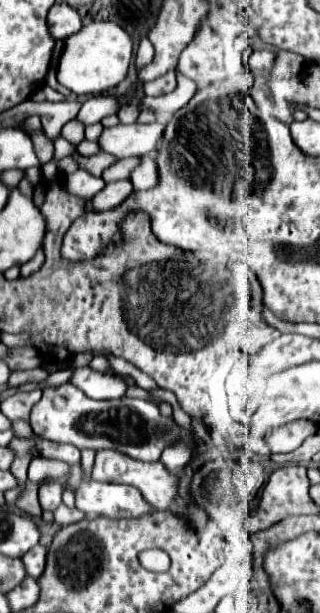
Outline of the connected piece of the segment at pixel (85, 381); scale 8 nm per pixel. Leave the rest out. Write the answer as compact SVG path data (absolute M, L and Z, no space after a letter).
M91 367L74 368L69 383L79 387L91 399L125 397L127 391L127 383L119 375L103 375L93 371Z

